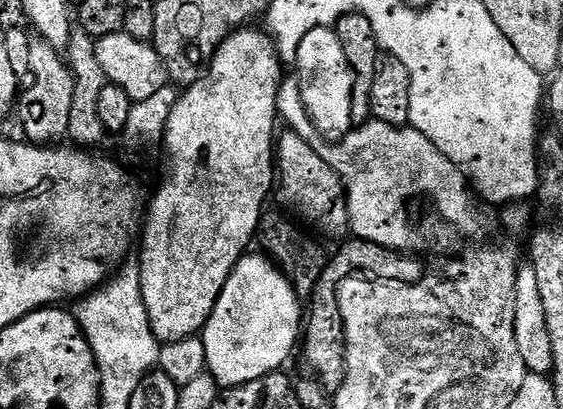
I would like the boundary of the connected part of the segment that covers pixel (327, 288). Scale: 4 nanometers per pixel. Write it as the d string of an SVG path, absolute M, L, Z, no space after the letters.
M357 237L347 238L342 244L343 247L335 255L333 252L327 258L324 273L320 281L316 281L316 289L310 294L308 314L304 319L306 359L314 366L313 374L331 393L340 390L346 376L346 338L338 308L338 286L355 273L369 273L387 281L417 281L424 274L424 267L416 260L409 259L409 254L394 251L391 247L376 245L372 241L364 241Z

